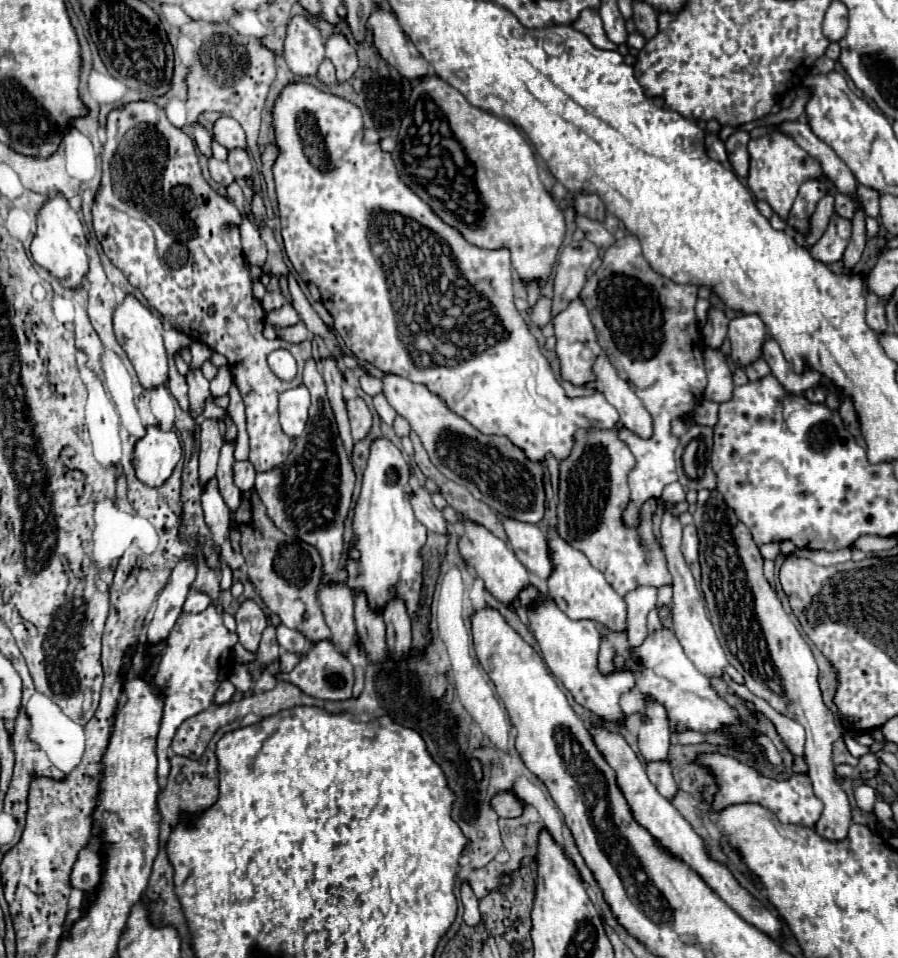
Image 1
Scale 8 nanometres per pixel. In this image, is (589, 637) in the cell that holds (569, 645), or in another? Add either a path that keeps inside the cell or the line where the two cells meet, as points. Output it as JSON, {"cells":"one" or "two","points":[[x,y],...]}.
{"cells":"one","points":[[579,644]]}

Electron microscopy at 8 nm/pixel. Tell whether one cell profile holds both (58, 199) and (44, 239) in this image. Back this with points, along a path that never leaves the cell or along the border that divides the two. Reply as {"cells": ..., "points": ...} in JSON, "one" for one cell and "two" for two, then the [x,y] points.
{"cells":"one","points":[[53,219]]}

